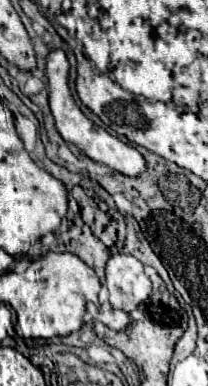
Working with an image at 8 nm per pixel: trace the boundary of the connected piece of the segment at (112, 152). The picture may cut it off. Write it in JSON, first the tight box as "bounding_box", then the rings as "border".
{"bounding_box":[46,49,146,177],"border":[[[62,49],[50,51],[48,63],[46,63],[46,75],[48,75],[48,83],[50,83],[50,109],[52,109],[52,115],[54,115],[54,121],[56,121],[56,129],[60,131],[62,139],[72,143],[72,145],[76,145],[82,155],[90,157],[96,163],[104,163],[104,165],[116,169],[122,175],[128,175],[128,177],[142,175],[146,171],[146,159],[138,153],[138,149],[128,145],[128,143],[122,143],[116,137],[112,137],[102,127],[96,127],[80,111],[80,107],[76,105],[76,101],[74,101],[74,97],[70,93],[70,87],[68,87],[68,71],[70,71],[70,63],[68,63],[64,51]]]}

